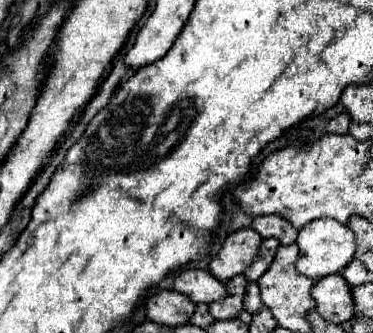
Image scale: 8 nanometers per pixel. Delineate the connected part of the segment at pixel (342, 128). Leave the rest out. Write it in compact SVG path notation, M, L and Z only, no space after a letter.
M338 114L334 120L328 122L326 132L330 132L330 134L348 134L348 128L350 128L350 116L348 114Z

